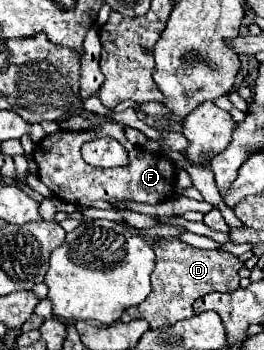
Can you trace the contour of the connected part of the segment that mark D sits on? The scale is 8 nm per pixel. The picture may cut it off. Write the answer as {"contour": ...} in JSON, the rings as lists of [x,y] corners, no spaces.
{"contour":[[[177,238],[159,240],[153,246],[153,250],[155,250],[155,270],[151,274],[153,290],[147,296],[147,300],[125,310],[121,316],[121,322],[143,318],[149,322],[151,328],[171,326],[179,320],[193,316],[193,302],[199,296],[205,296],[211,292],[231,292],[239,288],[237,272],[243,266],[243,262],[225,250],[199,250]]]}

